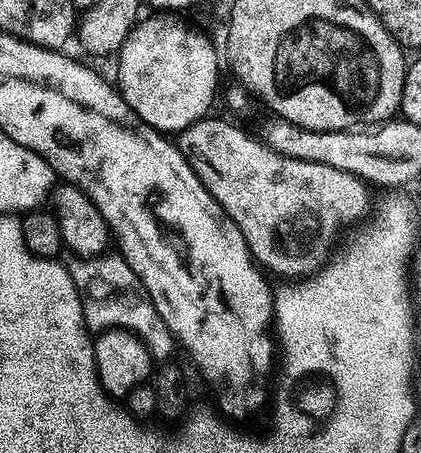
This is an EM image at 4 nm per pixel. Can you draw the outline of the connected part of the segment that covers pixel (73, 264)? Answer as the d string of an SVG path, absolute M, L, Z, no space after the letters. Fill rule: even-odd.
M105 253L93 259L81 259L77 255L68 254L65 266L69 277L73 277L73 285L77 285L77 293L83 302L83 316L87 329L92 333L102 331L131 331L146 345L152 360L167 361L177 344L165 321L157 313L149 293L141 285L137 273L129 269L122 255ZM112 254L112 255L111 255ZM163 359L163 360L159 360Z

